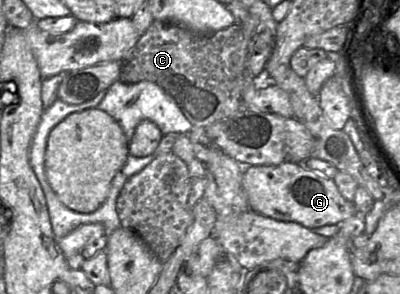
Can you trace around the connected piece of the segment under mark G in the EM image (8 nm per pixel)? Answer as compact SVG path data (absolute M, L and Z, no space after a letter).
M302 163L246 166L242 186L251 210L276 220L297 222L310 229L339 225L358 213L354 203L340 194L332 178L315 173Z

